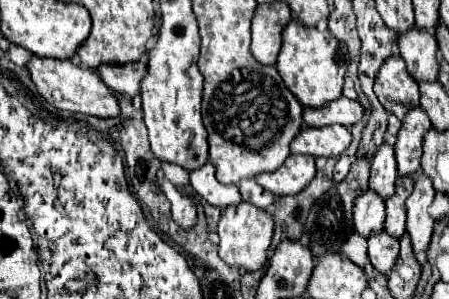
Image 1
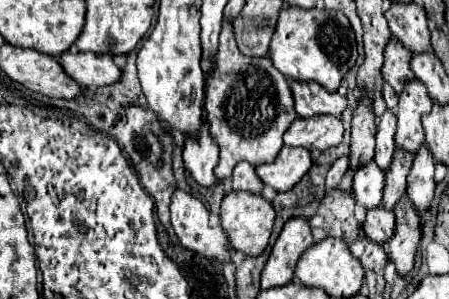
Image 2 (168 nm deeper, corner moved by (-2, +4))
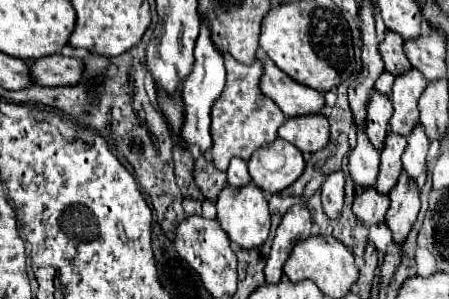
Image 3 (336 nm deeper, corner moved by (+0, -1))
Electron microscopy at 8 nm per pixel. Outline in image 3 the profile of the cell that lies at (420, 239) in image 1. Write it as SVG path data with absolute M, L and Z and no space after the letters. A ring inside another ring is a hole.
M417 124L411 134L407 136L407 148L401 156L403 160L403 168L405 172L413 178L413 180L419 180L421 174L425 174L425 168L427 168L427 148L429 148L429 138L425 136L423 132L423 126Z

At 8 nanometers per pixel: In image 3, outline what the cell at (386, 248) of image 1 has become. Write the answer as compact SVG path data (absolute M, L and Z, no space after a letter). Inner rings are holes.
M365 188L355 192L353 214L367 226L381 224L389 208L389 194L379 194L375 188Z

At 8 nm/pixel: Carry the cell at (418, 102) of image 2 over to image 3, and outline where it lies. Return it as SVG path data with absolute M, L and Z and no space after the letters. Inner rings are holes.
M411 68L405 74L395 76L395 84L391 90L393 114L389 120L389 126L395 134L407 136L413 130L413 126L419 122L417 100L425 90L425 86L427 86L425 76L419 70Z

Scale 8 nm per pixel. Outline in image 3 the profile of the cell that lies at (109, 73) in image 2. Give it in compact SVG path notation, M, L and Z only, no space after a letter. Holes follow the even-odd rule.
M59 54L45 56L31 62L33 82L39 86L73 86L81 78L81 60Z

